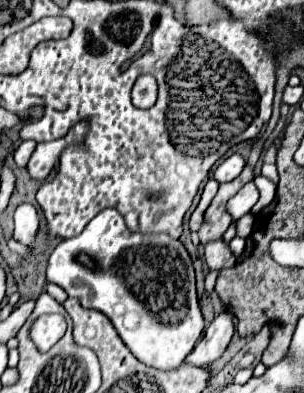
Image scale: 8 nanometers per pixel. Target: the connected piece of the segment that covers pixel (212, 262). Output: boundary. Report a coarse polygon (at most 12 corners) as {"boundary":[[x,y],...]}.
{"boundary":[[222,240],[204,246],[210,270],[232,268],[236,258]]}

